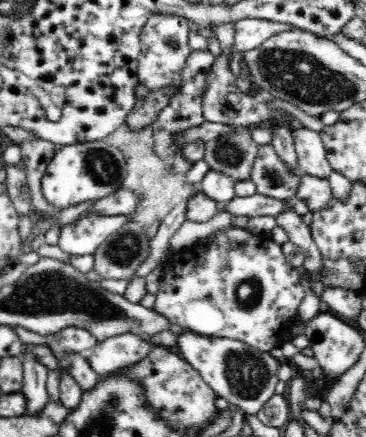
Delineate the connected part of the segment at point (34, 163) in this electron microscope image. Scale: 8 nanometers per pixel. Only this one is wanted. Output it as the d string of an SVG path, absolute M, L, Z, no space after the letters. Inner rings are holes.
M35 138L20 143L22 161L26 167L26 174L32 199L32 209L46 211L46 213L57 213L57 208L49 204L41 194L41 179L45 173L47 163L54 157L58 145Z

